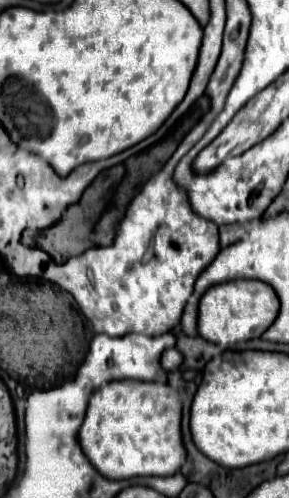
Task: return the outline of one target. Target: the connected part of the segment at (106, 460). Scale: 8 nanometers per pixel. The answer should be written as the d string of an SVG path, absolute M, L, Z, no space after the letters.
M111 381L99 387L85 415L85 421L79 431L79 441L83 453L91 457L91 463L107 479L129 479L141 475L171 475L181 469L187 459L187 451L181 435L181 399L179 393L167 383L147 383L147 381Z

